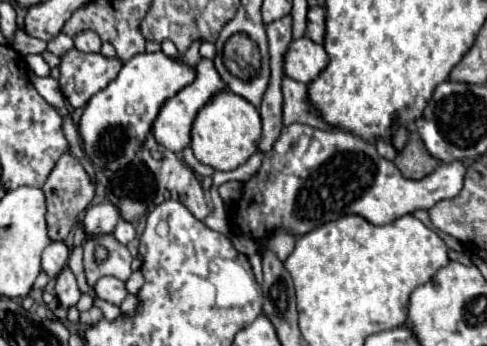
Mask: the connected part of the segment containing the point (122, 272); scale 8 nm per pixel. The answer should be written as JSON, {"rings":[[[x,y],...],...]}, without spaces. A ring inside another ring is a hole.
{"rings":[[[112,234],[92,236],[84,242],[84,270],[86,270],[86,278],[90,286],[94,286],[96,280],[102,276],[128,280],[128,276],[132,274],[130,262],[132,262],[132,256],[128,248],[124,244],[118,244],[118,240],[114,240]],[[96,246],[104,246],[108,250],[106,260],[96,262],[96,256],[94,256]]]}

